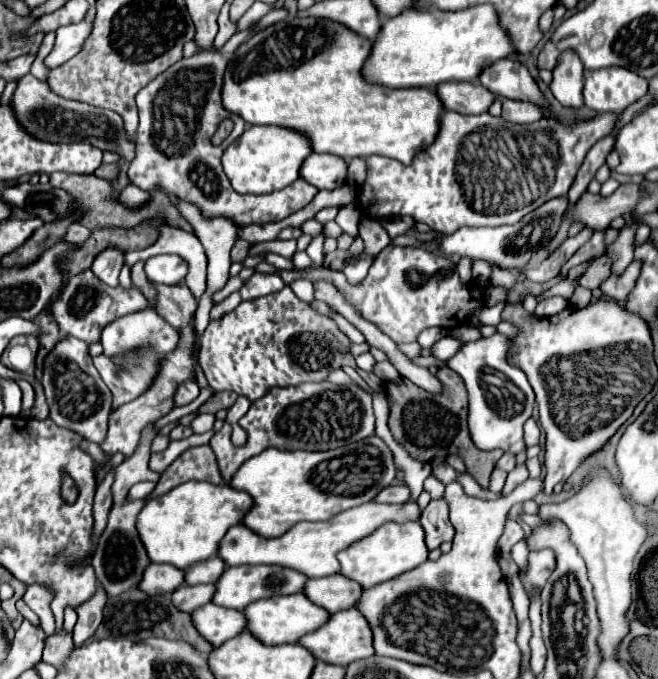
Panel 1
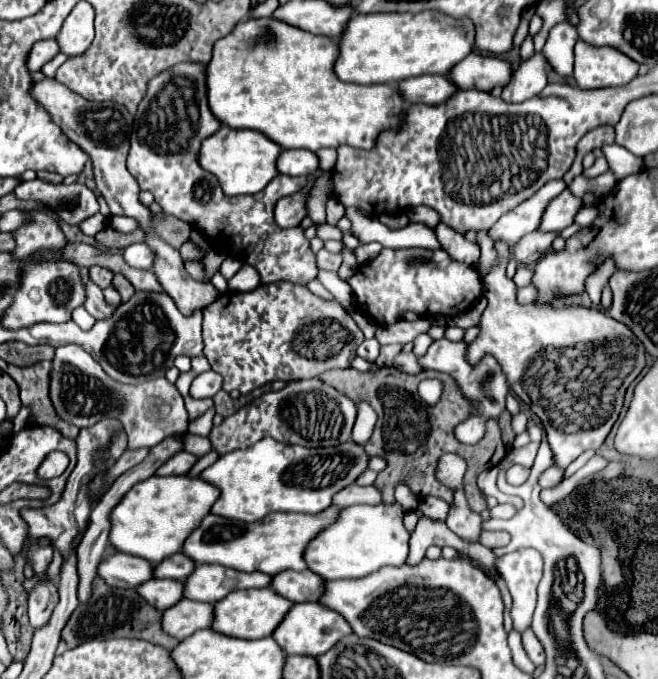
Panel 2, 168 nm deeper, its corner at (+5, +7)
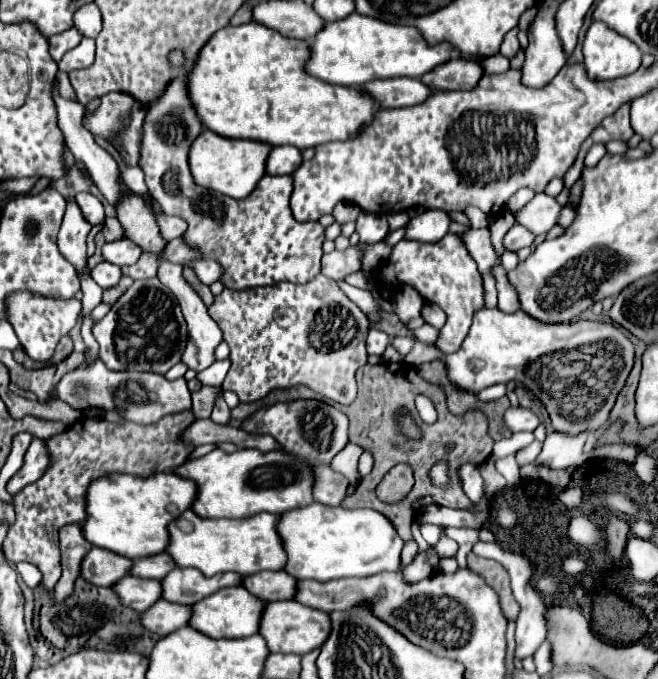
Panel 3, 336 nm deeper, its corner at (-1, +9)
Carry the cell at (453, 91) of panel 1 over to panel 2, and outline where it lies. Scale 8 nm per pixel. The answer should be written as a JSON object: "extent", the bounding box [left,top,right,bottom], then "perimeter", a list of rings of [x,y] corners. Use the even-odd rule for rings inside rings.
{"extent":[399,75,459,105],"perimeter":[[[421,75],[411,77],[399,83],[399,91],[407,105],[413,103],[427,103],[427,105],[441,105],[453,97],[453,93],[459,91],[449,77],[443,75]]]}

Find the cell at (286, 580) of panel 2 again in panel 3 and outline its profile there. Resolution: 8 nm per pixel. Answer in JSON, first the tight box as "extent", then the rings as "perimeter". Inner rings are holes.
{"extent":[241,569,297,601],"perimeter":[[[279,569],[279,571],[259,571],[251,577],[243,577],[241,585],[261,601],[281,601],[293,599],[297,581],[283,569]]]}

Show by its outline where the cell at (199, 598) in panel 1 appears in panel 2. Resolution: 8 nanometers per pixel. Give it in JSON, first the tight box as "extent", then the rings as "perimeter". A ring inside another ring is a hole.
{"extent":[137,579,185,611],"perimeter":[[[151,579],[137,587],[139,595],[145,597],[151,605],[155,605],[161,611],[165,611],[165,609],[169,609],[169,605],[175,605],[177,601],[181,601],[183,589],[185,589],[183,581],[165,581],[165,579]]]}

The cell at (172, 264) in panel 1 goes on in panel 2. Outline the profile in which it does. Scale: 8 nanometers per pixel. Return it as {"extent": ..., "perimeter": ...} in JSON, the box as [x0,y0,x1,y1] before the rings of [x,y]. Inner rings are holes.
{"extent":[123,243,153,269],"perimeter":[[[133,243],[125,247],[123,259],[127,261],[127,265],[137,269],[153,269],[153,249],[149,249],[149,245],[145,243]]]}

